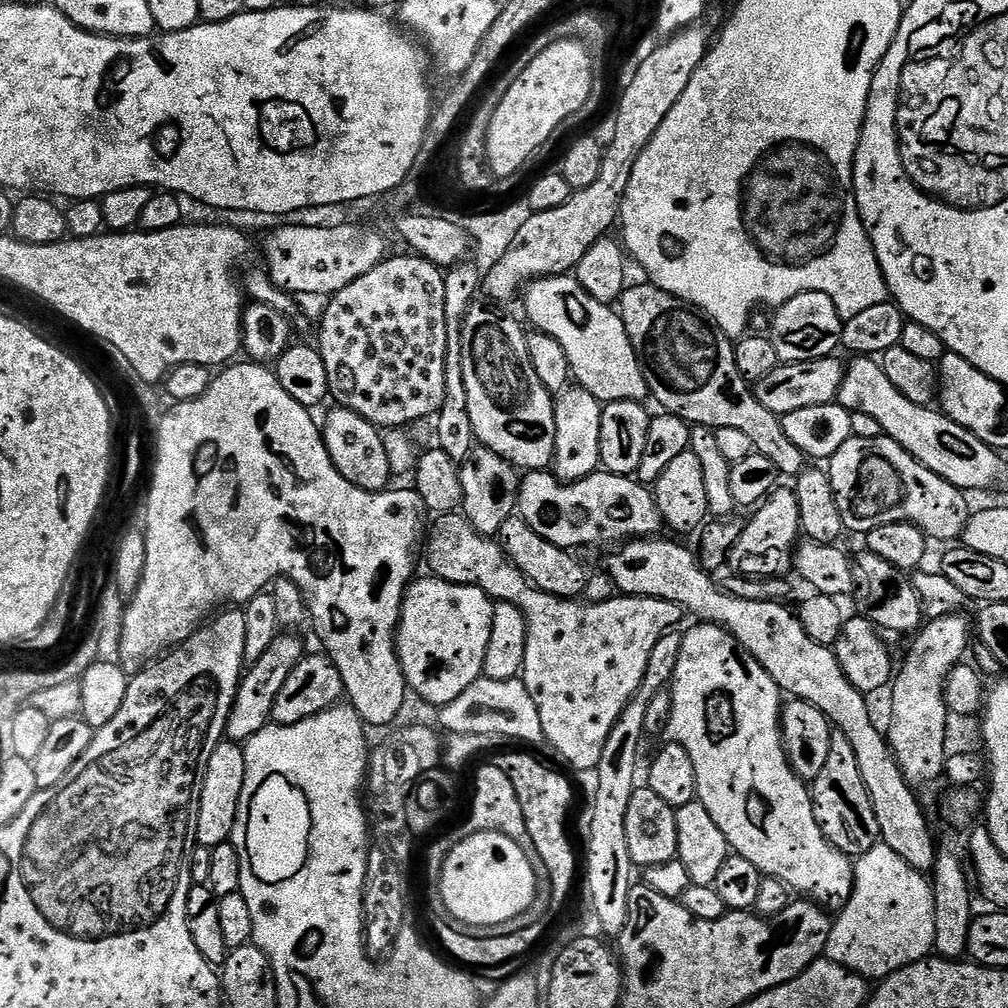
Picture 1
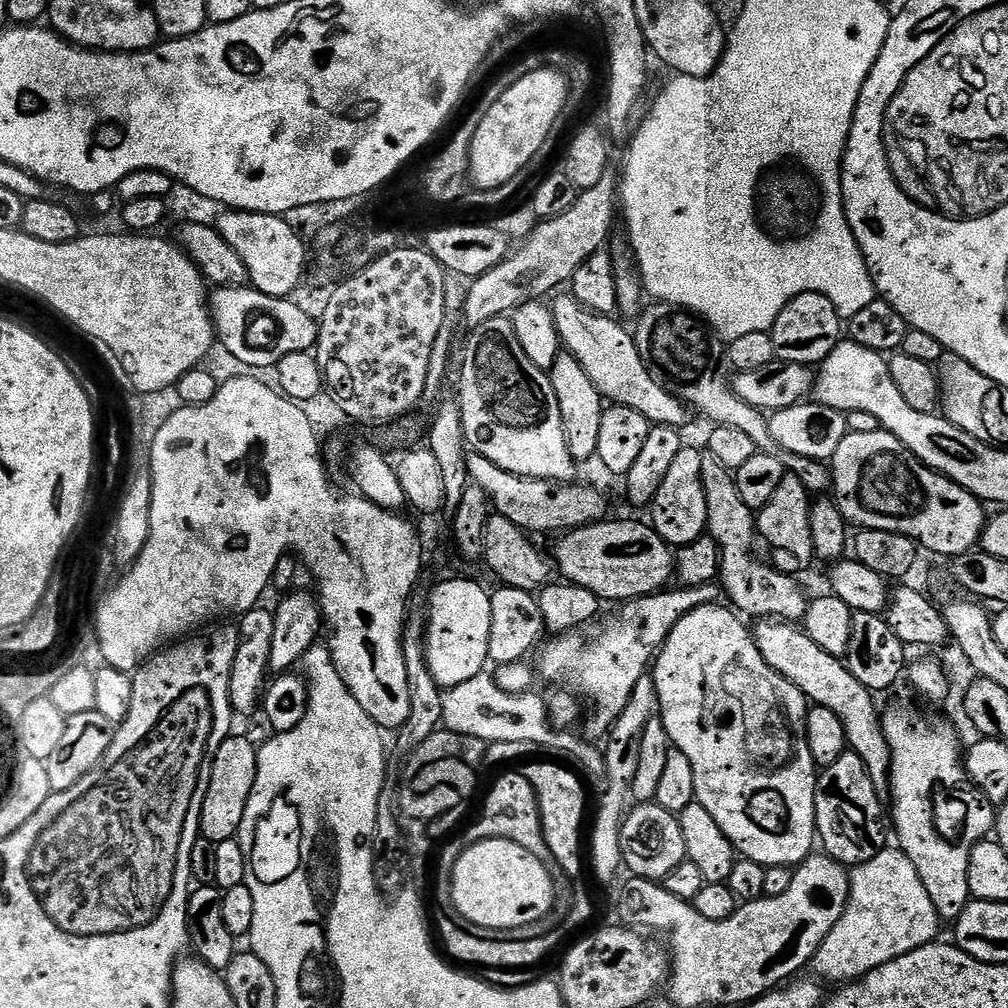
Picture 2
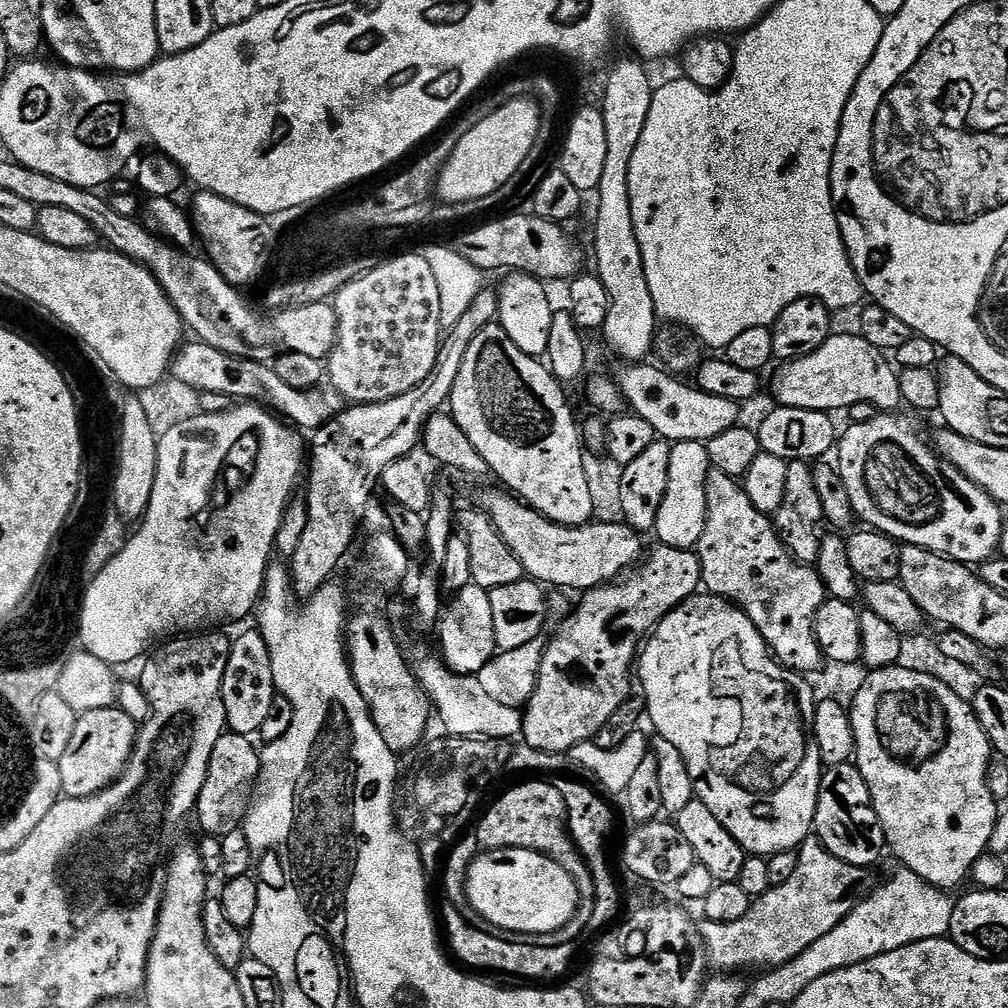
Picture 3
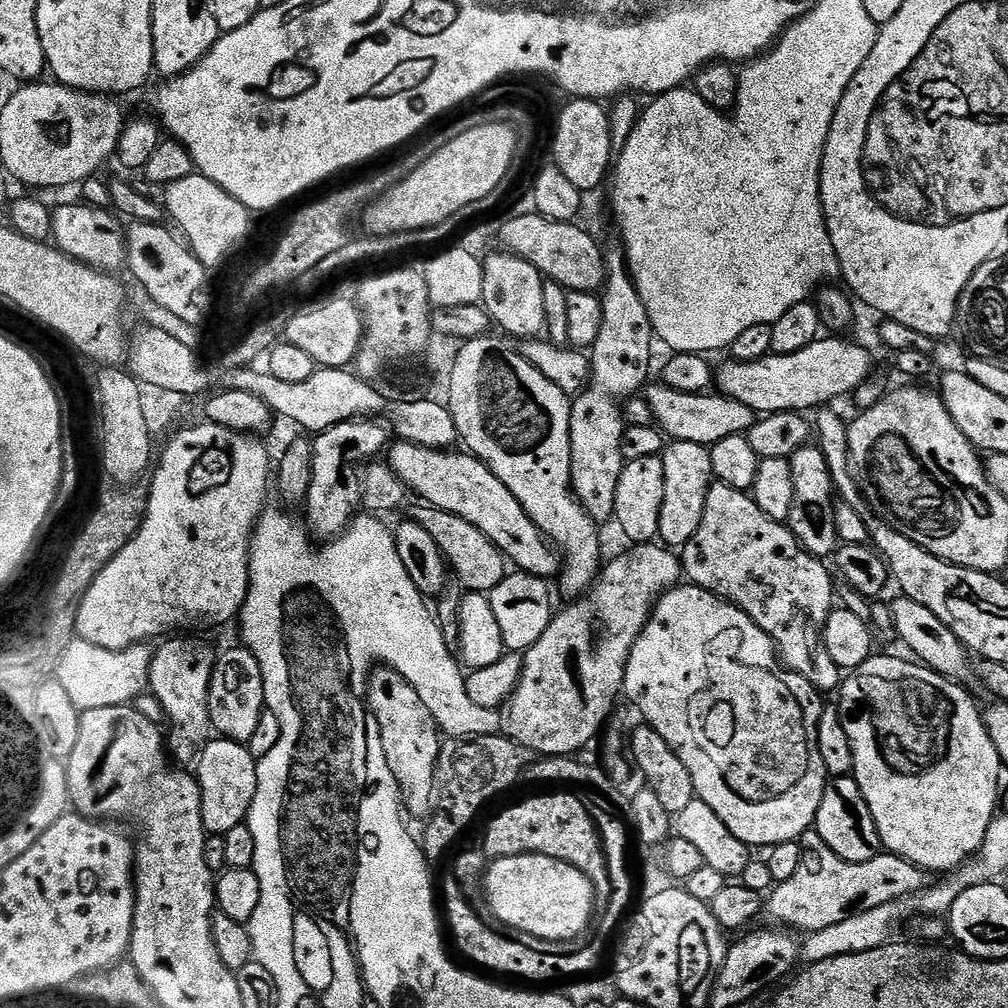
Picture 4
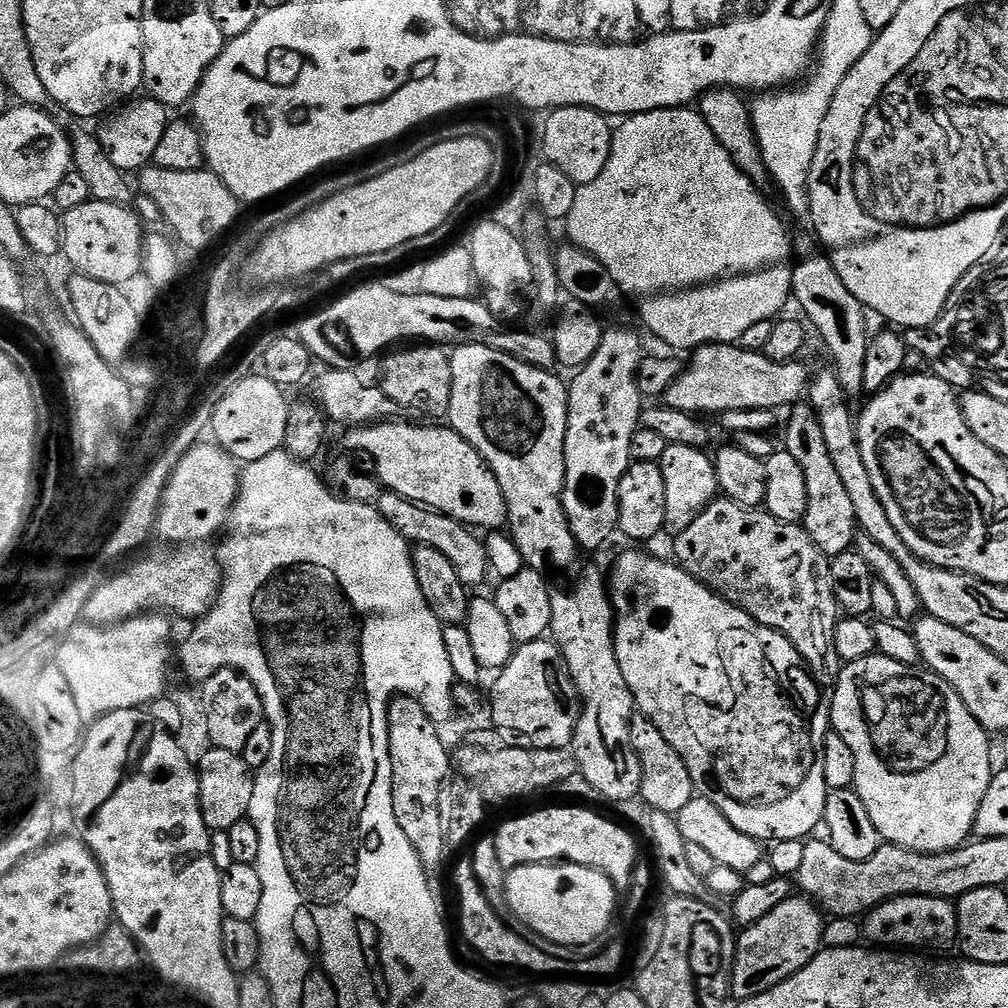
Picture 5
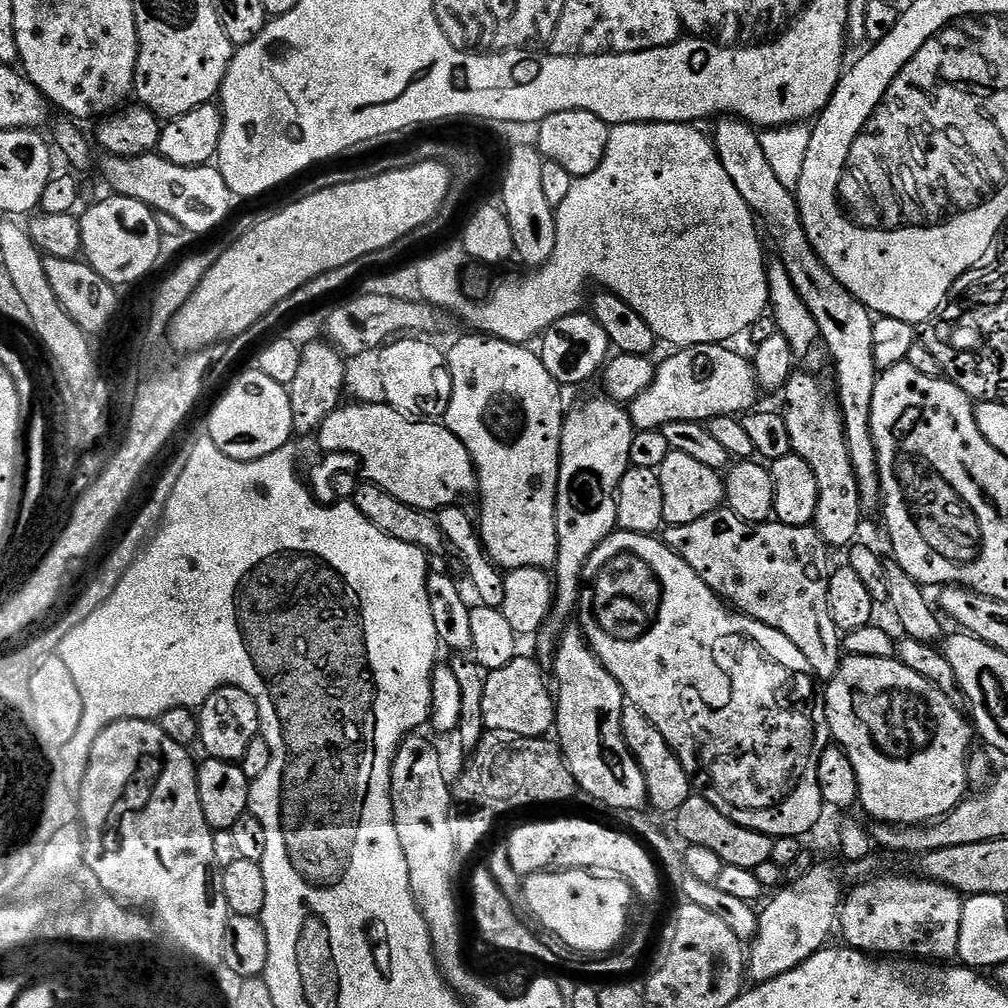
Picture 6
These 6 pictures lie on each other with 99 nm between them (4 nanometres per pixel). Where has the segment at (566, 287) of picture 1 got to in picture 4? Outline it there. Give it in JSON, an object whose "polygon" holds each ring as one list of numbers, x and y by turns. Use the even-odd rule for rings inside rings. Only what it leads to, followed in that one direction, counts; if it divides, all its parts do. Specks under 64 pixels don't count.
{"polygon":[[652,382,647,385,646,399,652,411,652,419,665,437,698,442,705,446,722,442,722,438,747,434,758,419,758,413,750,410,750,406,742,406,742,402,732,400,729,396,686,394,678,390,670,390,662,382,656,384]]}

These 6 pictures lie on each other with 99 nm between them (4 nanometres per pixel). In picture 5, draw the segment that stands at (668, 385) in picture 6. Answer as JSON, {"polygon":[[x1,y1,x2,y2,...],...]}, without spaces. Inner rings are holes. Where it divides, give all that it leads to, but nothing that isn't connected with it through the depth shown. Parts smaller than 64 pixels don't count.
{"polygon":[[704,344,691,353,692,361,686,364,679,378,669,386,663,394,662,400,667,407,679,412,705,414,716,412,723,414,734,410,773,410,787,409,795,405,796,400,805,395,810,383,810,371,804,364,796,360,771,360,766,358,763,351,748,351,736,344]]}

